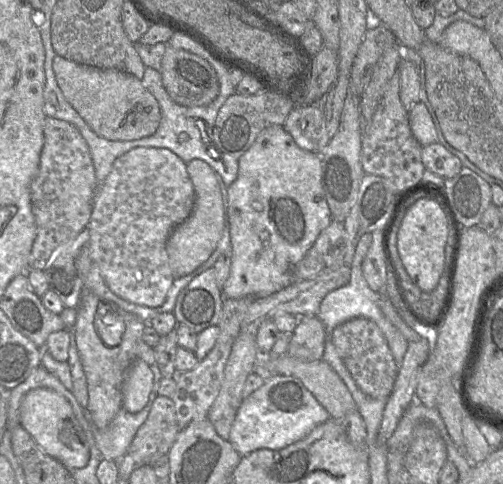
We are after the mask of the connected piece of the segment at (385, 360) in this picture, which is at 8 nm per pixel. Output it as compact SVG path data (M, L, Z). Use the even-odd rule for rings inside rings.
M354 318L335 327L330 340L360 390L374 399L388 399L399 368L380 328L366 318Z

